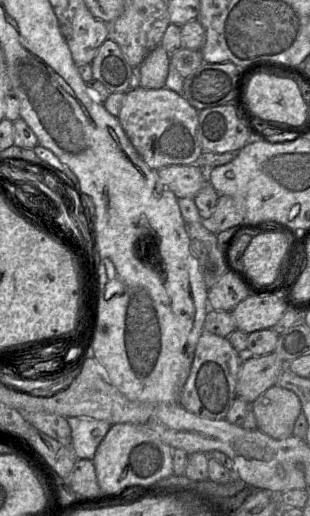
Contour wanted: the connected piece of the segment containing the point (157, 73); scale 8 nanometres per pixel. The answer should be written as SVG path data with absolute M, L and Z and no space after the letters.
M159 44L139 66L140 87L161 89L165 87L170 66L170 54Z

